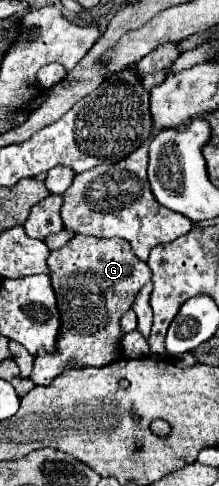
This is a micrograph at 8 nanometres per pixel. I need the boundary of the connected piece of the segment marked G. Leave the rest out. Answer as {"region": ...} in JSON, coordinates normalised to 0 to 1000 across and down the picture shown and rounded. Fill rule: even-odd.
{"region":[[[338,484],[283,512],[228,516],[219,549],[283,652],[283,693],[265,726],[174,726],[137,767],[164,792],[228,792],[320,739],[356,755],[475,755],[511,747],[539,735],[530,706],[557,689],[548,652],[603,632],[621,603],[694,574],[685,549],[612,529],[575,492]]]}

